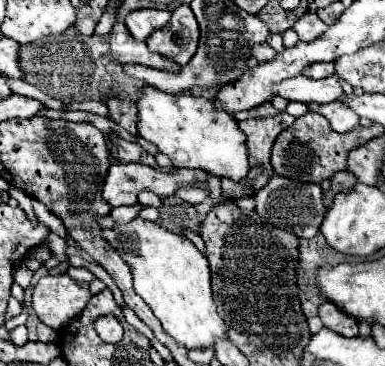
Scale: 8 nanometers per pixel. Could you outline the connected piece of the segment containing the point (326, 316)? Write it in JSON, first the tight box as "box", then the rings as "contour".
{"box":[318,302,358,336],"contour":[[[324,302],[318,310],[320,320],[324,322],[326,328],[342,334],[342,336],[358,336],[358,324],[352,316],[344,314],[336,304],[332,302]]]}

